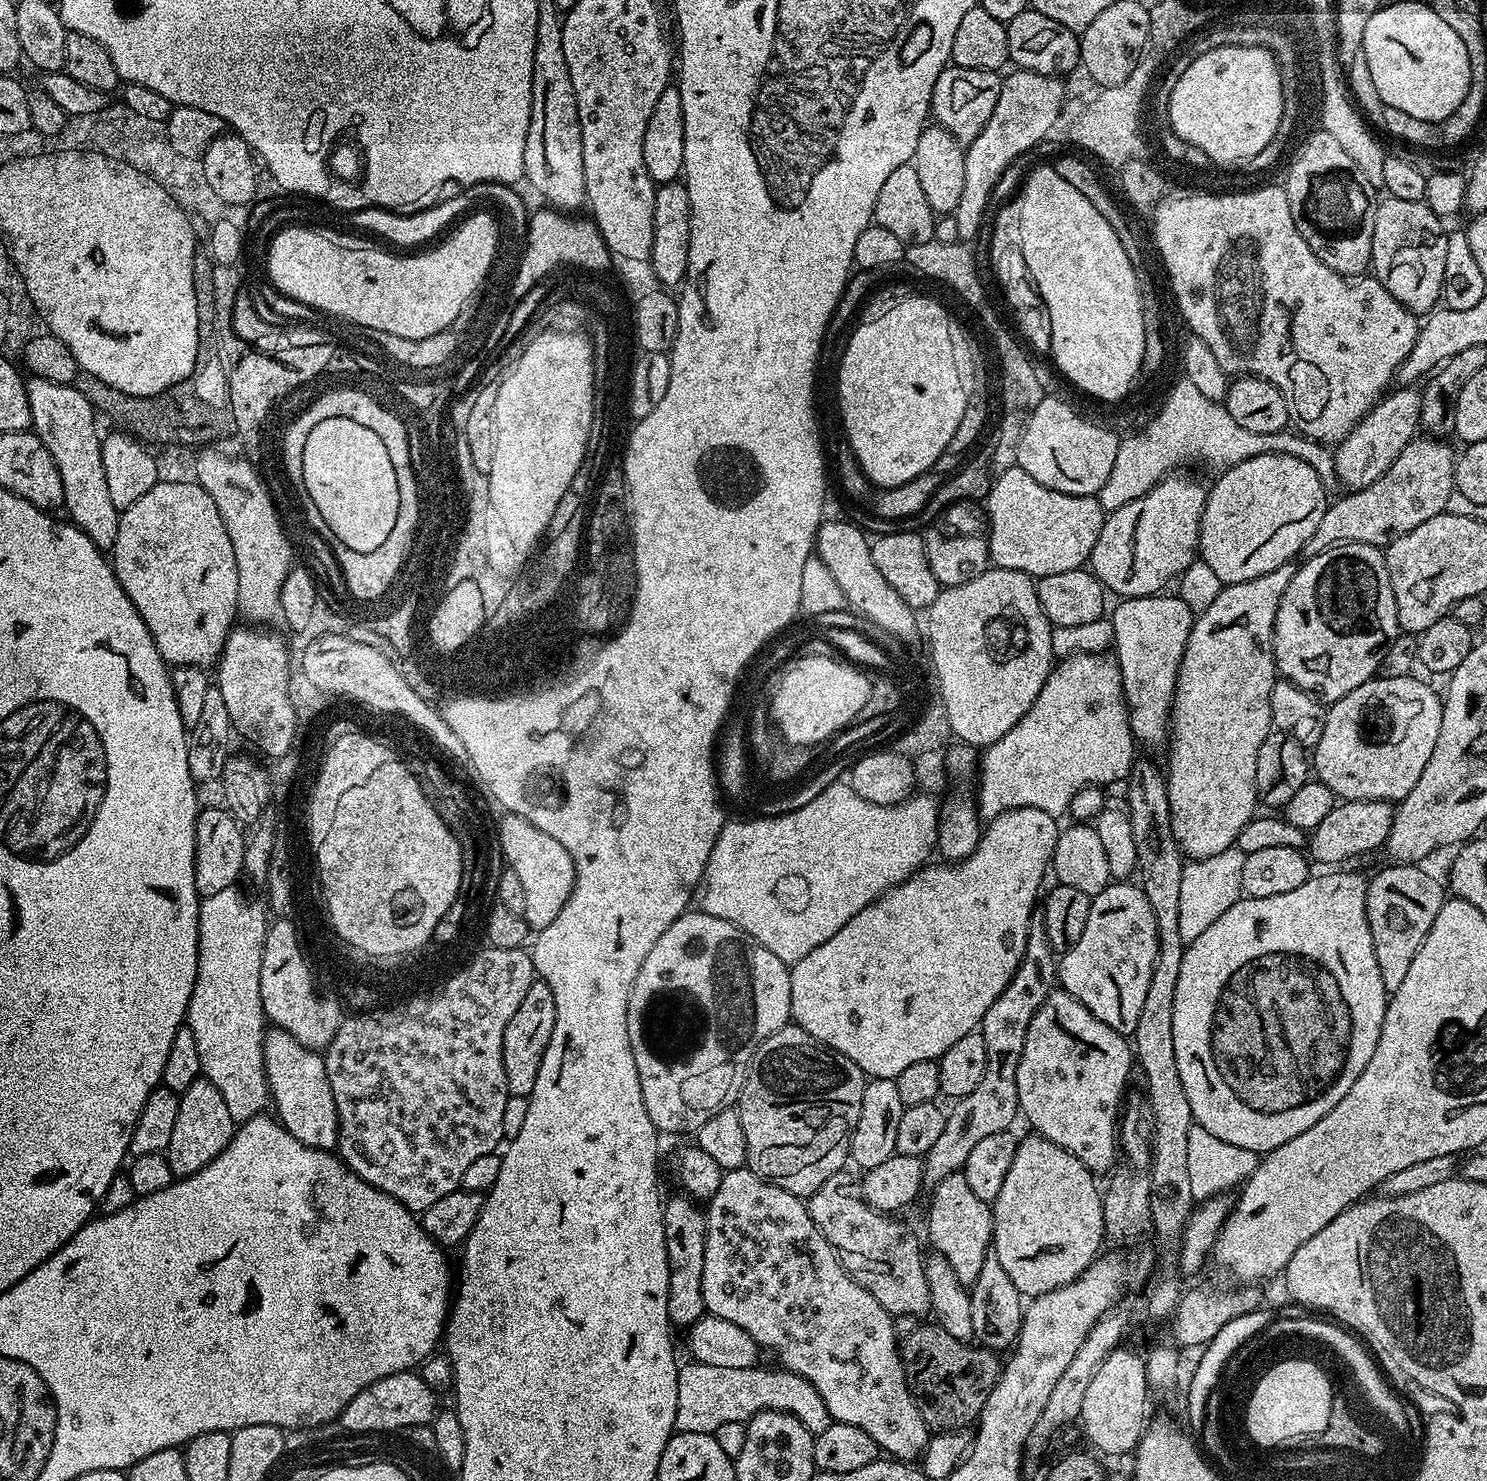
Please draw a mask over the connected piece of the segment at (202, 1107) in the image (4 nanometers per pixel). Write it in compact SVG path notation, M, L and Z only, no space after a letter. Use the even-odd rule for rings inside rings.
M199 1079L194 1081L184 1092L179 1093L178 1118L174 1122L174 1131L170 1134L170 1142L166 1149L168 1165L173 1177L183 1178L202 1170L226 1146L232 1141L232 1133L236 1131L238 1124L233 1120L226 1102L218 1086L214 1086L209 1080Z

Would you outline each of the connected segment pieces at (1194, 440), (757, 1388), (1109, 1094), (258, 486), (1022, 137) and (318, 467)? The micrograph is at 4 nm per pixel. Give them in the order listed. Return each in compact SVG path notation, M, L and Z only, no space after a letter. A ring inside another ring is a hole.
M1185 378L1178 380L1169 390L1164 405L1157 407L1150 423L1121 439L1118 458L1114 458L1114 467L1110 469L1110 478L1106 478L1106 486L1102 486L1098 494L1105 513L1142 498L1159 480L1183 469L1180 468L1183 464L1205 464L1208 468L1223 470L1238 462L1246 462L1246 458L1254 458L1258 454L1290 454L1294 458L1302 458L1302 462L1306 462L1306 466L1318 474L1325 489L1337 487L1336 457L1331 447L1311 440L1309 436L1301 436L1296 430L1253 434L1251 430L1238 426L1234 418L1230 418L1221 401L1206 398L1194 383Z
M695 1362L687 1363L688 1364L681 1363L678 1367L678 1410L676 1411L676 1432L689 1432L690 1434L711 1432L715 1434L715 1432L718 1430L718 1426L723 1426L723 1424L726 1422L747 1422L751 1420L754 1414L758 1414L762 1411L785 1412L786 1414L790 1414L794 1418L798 1418L798 1422L802 1422L802 1426L806 1426L806 1430L810 1430L813 1435L822 1433L832 1422L829 1411L826 1410L825 1403L822 1401L821 1395L818 1394L818 1390L814 1390L814 1386L812 1386L810 1382L806 1380L806 1378L802 1378L793 1372L787 1372L782 1367L764 1369L764 1366L757 1366L755 1368L743 1368L742 1370L729 1370L727 1366L706 1366L705 1364L697 1364Z
M1053 990L1046 998L1046 1002L1042 1002L1042 1006L1034 1014L1034 1018L1030 1022L1030 1030L1026 1030L1026 1046L1022 1046L1022 1058L1018 1062L1018 1102L1020 1103L1020 1112L1028 1119L1028 1124L1033 1133L1038 1136L1044 1136L1050 1142L1054 1142L1058 1146L1062 1146L1062 1150L1066 1150L1070 1154L1074 1154L1074 1158L1078 1158L1078 1162L1082 1162L1094 1174L1107 1173L1113 1167L1114 1161L1118 1155L1118 1117L1122 1111L1122 1101L1126 1095L1126 1089L1129 1087L1128 1075L1134 1072L1134 1049L1130 1043L1129 1037L1123 1036L1118 1030L1110 1030L1110 1026L1106 1026L1106 1022L1098 1022L1098 1018L1094 1018L1094 1014L1090 1014L1090 1010L1086 1010L1086 1006L1082 1006L1082 1002L1078 1002L1078 998L1074 998L1070 993L1063 990Z
M208 446L203 449L204 452L196 460L196 476L194 475L195 483L202 486L202 490L206 490L206 494L210 494L210 498L214 498L214 506L218 506L218 514L222 514L222 522L226 526L226 534L230 534L230 546L234 546L234 562L238 562L238 602L236 603L239 615L244 616L245 621L255 622L260 626L272 626L275 620L279 621L281 619L280 615L280 587L282 582L288 577L289 570L294 567L294 548L292 548L288 543L290 543L290 537L285 532L285 526L282 523L282 517L279 515L276 509L275 502L272 501L272 495L267 490L265 483L262 481L262 476L260 478L259 474L255 472L252 468L242 468L240 467L240 460L236 456L228 458L227 454L224 452L215 452L215 447Z
M1012 70L1009 76L1003 77L998 102L994 102L994 114L990 114L986 126L965 149L965 187L952 213L958 224L959 241L971 241L971 236L979 232L993 187L1002 172L1017 156L1029 153L1059 118L1064 108L1064 88L1060 84L1063 83L1057 77L1023 70Z
M328 420L312 432L305 457L308 487L328 523L352 548L376 548L396 516L396 480L388 468L388 456L380 448L380 440L348 420Z

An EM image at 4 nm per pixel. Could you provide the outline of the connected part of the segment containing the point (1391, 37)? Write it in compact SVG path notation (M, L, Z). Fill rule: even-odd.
M1404 4L1399 11L1404 14L1381 14L1376 20L1372 20L1372 24L1368 24L1368 64L1372 64L1372 76L1376 76L1374 88L1380 88L1380 96L1384 96L1384 100L1388 100L1388 104L1396 104L1397 110L1408 108L1410 118L1418 118L1427 123L1439 125L1443 120L1452 116L1454 110L1458 110L1458 106L1465 104L1464 88L1468 88L1468 56L1464 56L1464 48L1460 48L1460 40L1456 40L1456 32L1452 32L1452 28L1448 28L1448 24L1440 24L1440 20L1436 20L1436 16L1416 13L1416 4Z

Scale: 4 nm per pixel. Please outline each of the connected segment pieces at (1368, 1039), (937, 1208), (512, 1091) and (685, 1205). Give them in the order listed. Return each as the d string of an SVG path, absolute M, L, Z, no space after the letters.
M1328 870L1325 876L1309 875L1302 886L1286 894L1274 894L1274 898L1241 898L1234 906L1230 906L1230 910L1226 910L1226 914L1222 914L1222 918L1218 918L1218 922L1213 922L1185 947L1182 968L1178 970L1178 986L1174 989L1174 1059L1193 1121L1200 1124L1202 1130L1210 1130L1214 1138L1230 1142L1230 1146L1242 1146L1242 1150L1267 1154L1278 1146L1286 1146L1290 1138L1306 1134L1314 1122L1326 1118L1326 1114L1330 1114L1330 1110L1334 1110L1334 1106L1346 1098L1346 1090L1358 1082L1358 1074L1366 1070L1366 1062L1370 1062L1374 1046L1378 1046L1378 1034L1382 1034L1382 1022L1390 994L1382 982L1378 958L1374 958L1374 938L1366 918L1368 880L1356 872L1340 871L1344 870Z
M963 1171L946 1174L931 1189L932 1201L928 1208L928 1240L935 1251L950 1262L958 1282L971 1286L982 1270L982 1262L992 1248L992 1209L989 1204L976 1197L966 1183Z
M536 979L526 990L526 998L522 998L514 1018L506 1022L506 1034L502 1038L502 1058L506 1066L506 1086L509 1096L532 1095L534 1082L538 1078L538 1066L542 1066L542 1054L546 1054L546 1046L550 1042L550 1034L554 1034L554 993L546 982Z
M687 1194L667 1197L664 1200L664 1229L666 1230L666 1258L668 1259L668 1319L673 1325L690 1326L705 1315L706 1309L702 1298L702 1274L704 1273L704 1255L706 1254L706 1230L708 1217L705 1209Z

